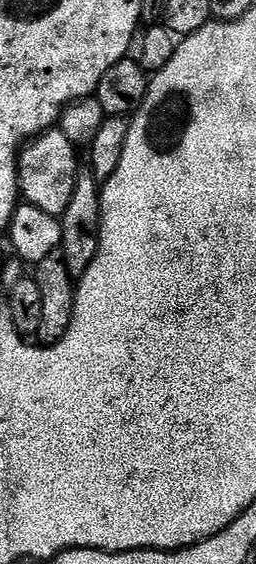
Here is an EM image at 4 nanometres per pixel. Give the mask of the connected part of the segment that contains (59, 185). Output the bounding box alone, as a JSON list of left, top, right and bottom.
[17,130,79,218]

